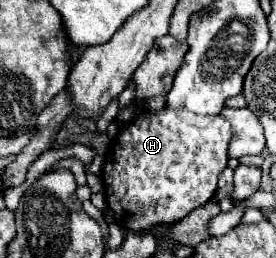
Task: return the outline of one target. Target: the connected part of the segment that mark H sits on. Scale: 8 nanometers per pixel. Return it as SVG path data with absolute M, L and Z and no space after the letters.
M164 108L158 114L142 114L130 126L126 126L116 142L110 146L106 164L102 170L102 182L106 190L108 206L116 212L116 224L128 230L148 230L160 224L176 224L190 210L206 204L218 184L220 172L228 162L228 142L232 128L220 116L196 116L188 110Z

